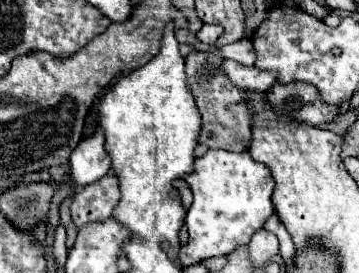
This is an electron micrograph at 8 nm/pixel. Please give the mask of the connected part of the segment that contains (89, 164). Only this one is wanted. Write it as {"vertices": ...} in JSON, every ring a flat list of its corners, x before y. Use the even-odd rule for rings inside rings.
{"vertices":[[101,127,91,135,85,137,71,155,71,177,75,179,77,187,85,187,89,183,99,181,111,169,109,153,105,153,105,133]]}

